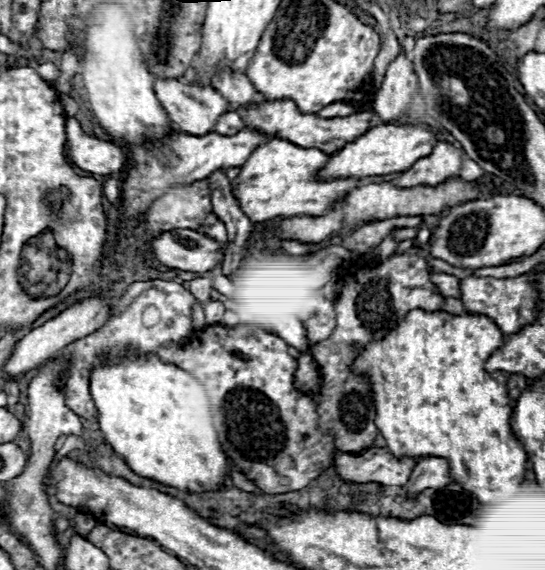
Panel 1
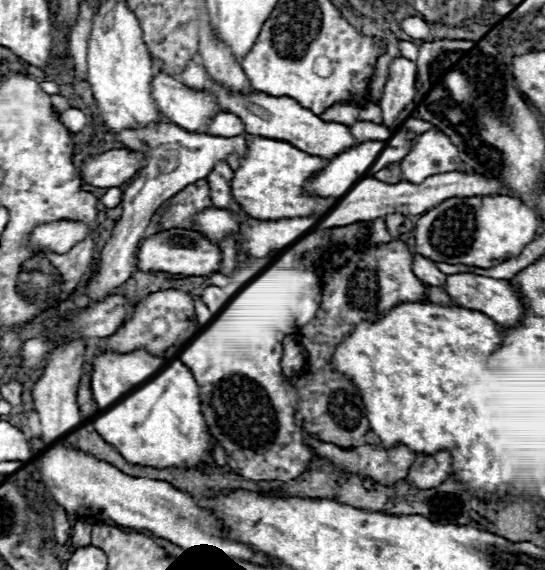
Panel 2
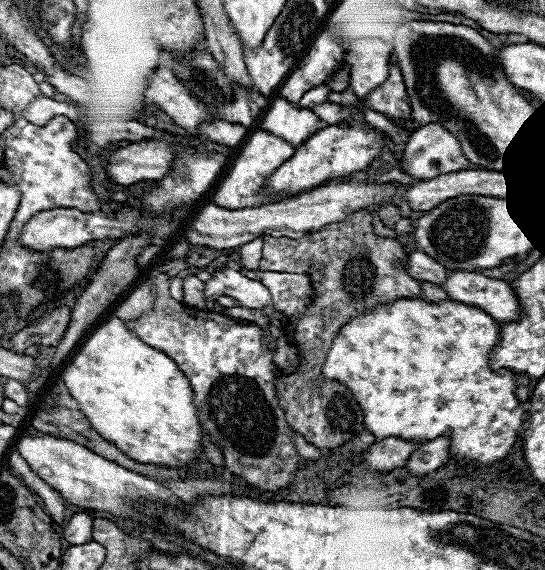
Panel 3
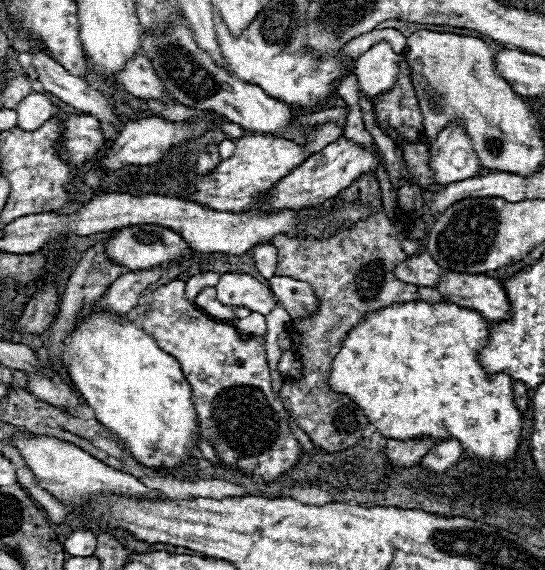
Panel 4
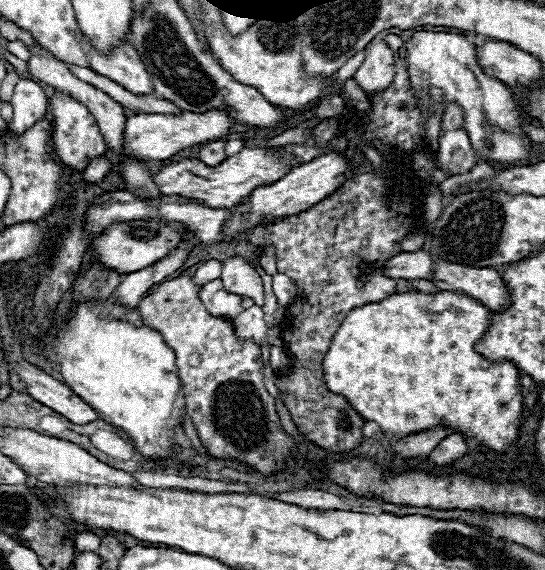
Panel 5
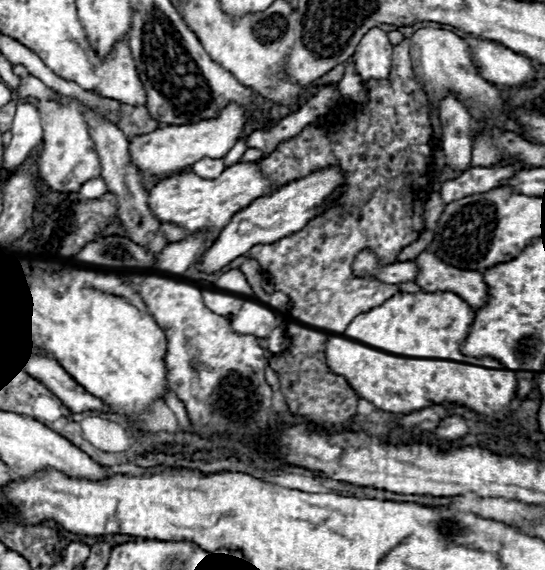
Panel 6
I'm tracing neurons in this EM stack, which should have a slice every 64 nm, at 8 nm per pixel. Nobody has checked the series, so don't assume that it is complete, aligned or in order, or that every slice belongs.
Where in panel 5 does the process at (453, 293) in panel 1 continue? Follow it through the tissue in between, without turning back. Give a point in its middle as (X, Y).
(414, 265)

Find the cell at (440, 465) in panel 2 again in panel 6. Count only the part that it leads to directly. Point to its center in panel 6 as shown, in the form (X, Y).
(454, 427)

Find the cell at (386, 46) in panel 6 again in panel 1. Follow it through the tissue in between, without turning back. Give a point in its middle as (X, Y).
(392, 102)

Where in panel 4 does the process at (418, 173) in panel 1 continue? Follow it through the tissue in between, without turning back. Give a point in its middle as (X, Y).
(453, 159)

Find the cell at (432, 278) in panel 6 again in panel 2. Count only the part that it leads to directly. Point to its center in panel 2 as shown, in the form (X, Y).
(497, 299)

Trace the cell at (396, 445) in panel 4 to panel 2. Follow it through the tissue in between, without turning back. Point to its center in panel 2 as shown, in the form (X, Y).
(385, 465)

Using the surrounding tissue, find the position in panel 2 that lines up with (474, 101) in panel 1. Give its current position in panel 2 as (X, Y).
(472, 99)

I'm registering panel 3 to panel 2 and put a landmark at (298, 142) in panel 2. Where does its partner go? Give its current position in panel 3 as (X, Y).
(278, 130)

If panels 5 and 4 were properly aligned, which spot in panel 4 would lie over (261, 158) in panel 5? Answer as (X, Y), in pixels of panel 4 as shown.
(256, 157)

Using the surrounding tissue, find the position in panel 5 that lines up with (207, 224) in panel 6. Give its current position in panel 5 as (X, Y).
(212, 204)

